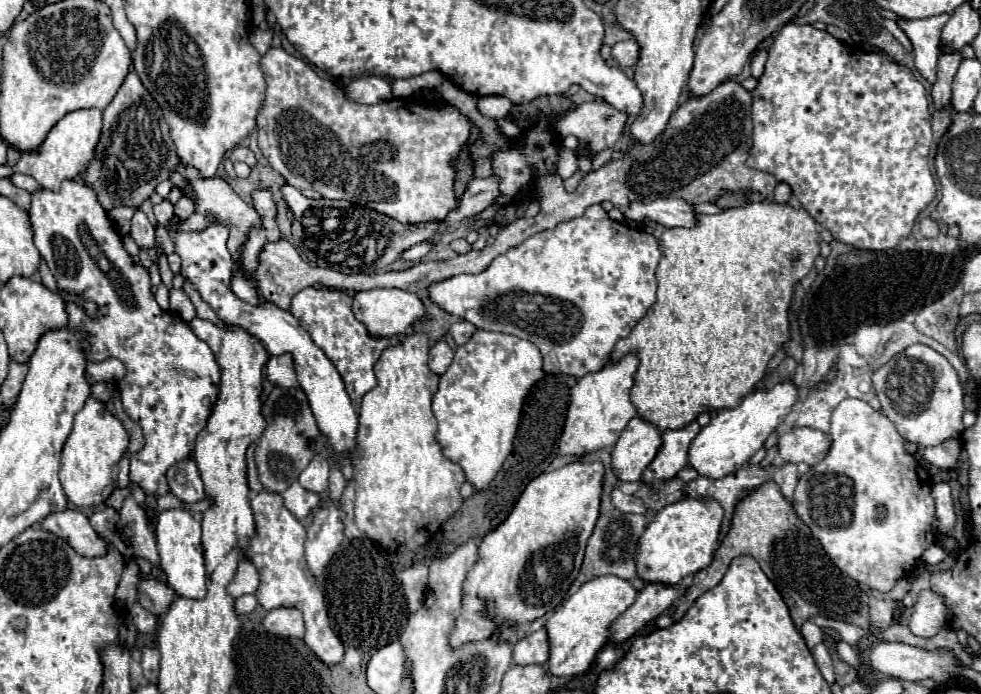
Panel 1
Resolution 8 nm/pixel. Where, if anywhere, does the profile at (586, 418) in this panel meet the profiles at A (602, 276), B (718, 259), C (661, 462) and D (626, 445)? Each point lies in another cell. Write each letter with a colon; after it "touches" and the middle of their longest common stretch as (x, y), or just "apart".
A: touches (594, 371)
B: touches (633, 377)
C: apart
D: touches (622, 431)

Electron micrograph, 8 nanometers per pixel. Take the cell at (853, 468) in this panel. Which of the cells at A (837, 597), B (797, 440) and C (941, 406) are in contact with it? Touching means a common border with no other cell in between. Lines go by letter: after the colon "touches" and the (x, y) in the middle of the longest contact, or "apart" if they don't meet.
A: touches (823, 548)
B: touches (827, 452)
C: touches (894, 424)

